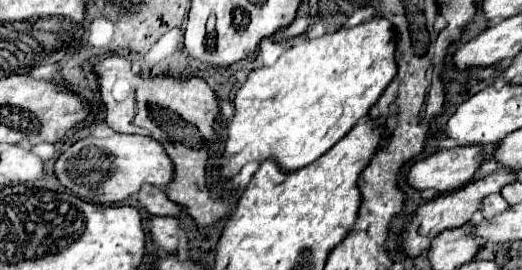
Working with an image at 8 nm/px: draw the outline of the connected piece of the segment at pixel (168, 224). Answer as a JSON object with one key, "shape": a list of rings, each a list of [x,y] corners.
{"shape":[[[151,217],[149,219],[149,235],[153,243],[169,253],[177,251],[179,247],[179,219],[175,217]]]}

